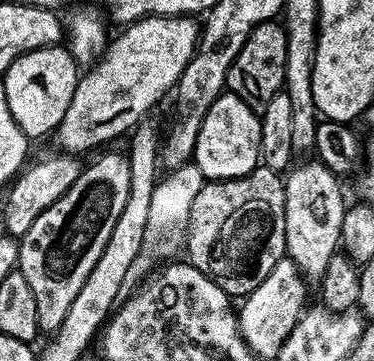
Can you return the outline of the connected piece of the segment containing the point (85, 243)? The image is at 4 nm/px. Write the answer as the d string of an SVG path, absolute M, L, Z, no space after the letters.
M118 153L96 158L79 172L76 183L72 183L20 239L17 272L28 279L28 287L32 287L32 295L36 295L38 327L43 334L53 334L60 323L64 323L72 299L76 299L80 287L84 287L88 271L96 267L96 259L100 259L100 251L104 251L104 243L108 243L108 235L112 235L120 211L124 211L124 203L128 203L129 162L129 156L122 154L121 157Z

